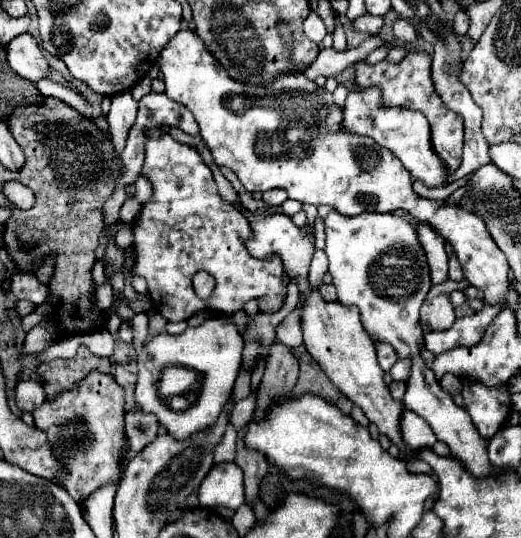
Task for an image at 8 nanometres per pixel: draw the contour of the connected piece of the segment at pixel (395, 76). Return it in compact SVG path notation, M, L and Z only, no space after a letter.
M411 51L403 57L401 63L389 63L381 61L377 65L365 65L365 61L359 61L357 73L355 73L355 85L359 87L371 87L377 85L383 91L383 103L389 107L407 107L413 111L425 113L429 125L431 125L431 143L437 151L437 155L455 171L461 163L461 149L463 149L463 117L453 113L445 107L441 97L437 95L433 81L431 81L431 59L425 51Z

